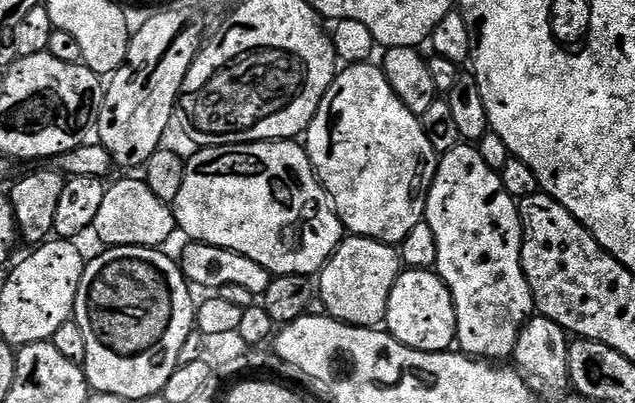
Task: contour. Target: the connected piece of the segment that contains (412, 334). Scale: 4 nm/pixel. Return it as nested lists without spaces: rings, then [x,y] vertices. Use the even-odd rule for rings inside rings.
[[[403,269],[392,288],[386,309],[385,329],[400,344],[429,354],[441,354],[455,345],[458,337],[456,308],[444,280],[434,270]]]

